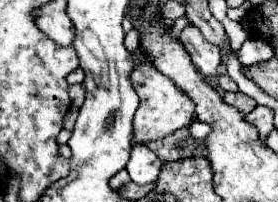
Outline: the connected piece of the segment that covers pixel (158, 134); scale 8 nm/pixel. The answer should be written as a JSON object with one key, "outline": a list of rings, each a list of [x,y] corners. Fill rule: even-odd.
{"outline":[[[139,63],[139,67],[131,71],[131,83],[139,95],[139,107],[133,117],[133,143],[159,141],[193,123],[193,101],[183,95],[183,91],[179,91],[169,77],[155,71],[155,67],[151,67],[149,63]]]}

